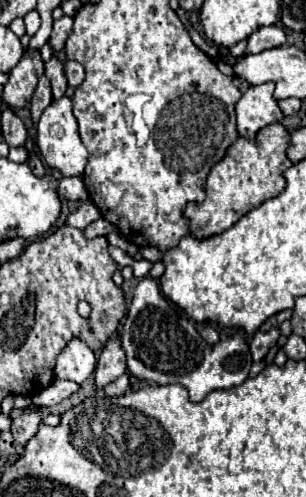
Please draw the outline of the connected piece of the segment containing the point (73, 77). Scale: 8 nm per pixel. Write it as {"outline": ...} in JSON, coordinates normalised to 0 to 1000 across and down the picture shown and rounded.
{"outline":[[[222,121],[222,137],[216,137],[216,157],[222,157],[222,169],[248,177],[248,173],[261,173],[261,169],[275,165],[275,153],[281,153],[275,133],[268,133],[261,125],[248,125],[248,121]]]}

